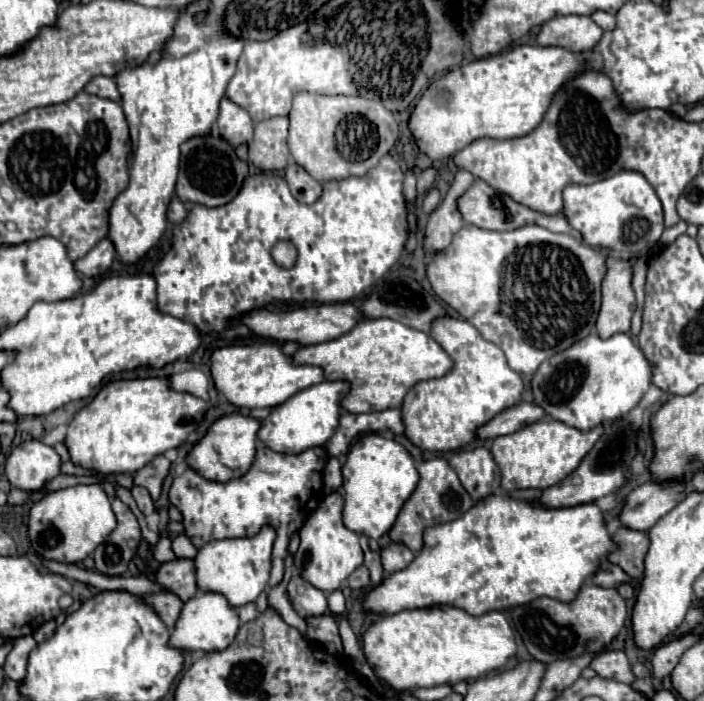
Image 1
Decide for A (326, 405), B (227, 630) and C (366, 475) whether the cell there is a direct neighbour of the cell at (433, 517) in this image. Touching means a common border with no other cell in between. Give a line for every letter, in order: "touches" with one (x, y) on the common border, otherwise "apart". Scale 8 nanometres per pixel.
A: apart
B: apart
C: touches (406, 500)

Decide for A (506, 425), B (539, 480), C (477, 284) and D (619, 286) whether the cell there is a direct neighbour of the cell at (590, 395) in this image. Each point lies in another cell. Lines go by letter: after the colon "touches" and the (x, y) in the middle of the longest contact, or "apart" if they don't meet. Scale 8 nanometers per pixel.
A: touches (538, 406)
B: touches (572, 426)
C: touches (569, 347)
D: touches (611, 335)

